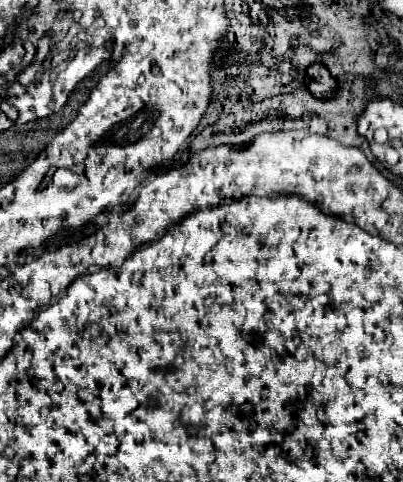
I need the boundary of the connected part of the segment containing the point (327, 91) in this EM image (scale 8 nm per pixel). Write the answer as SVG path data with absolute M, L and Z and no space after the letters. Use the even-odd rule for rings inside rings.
M311 65L307 69L305 83L307 89L313 93L313 97L317 99L331 99L337 91L337 81L331 77L325 65Z

